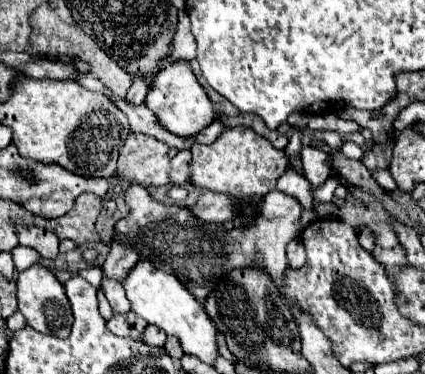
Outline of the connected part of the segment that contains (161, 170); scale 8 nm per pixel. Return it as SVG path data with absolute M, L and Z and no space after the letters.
M131 133L121 149L117 163L117 177L143 187L169 185L169 147L155 137Z

